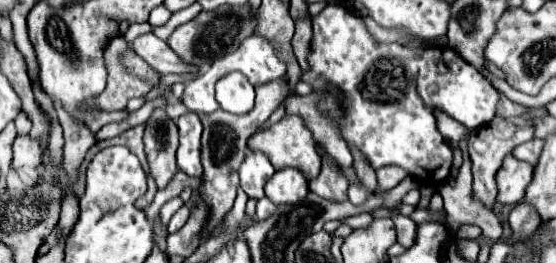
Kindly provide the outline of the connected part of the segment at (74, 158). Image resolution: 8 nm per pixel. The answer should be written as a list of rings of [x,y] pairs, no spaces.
[[[60,111],[60,123],[64,127],[64,171],[74,181],[78,177],[80,163],[84,161],[86,151],[96,143],[94,133],[90,133],[80,121],[72,119],[66,111]]]

